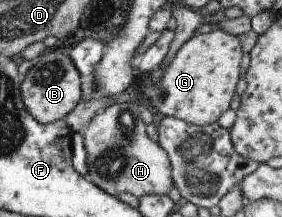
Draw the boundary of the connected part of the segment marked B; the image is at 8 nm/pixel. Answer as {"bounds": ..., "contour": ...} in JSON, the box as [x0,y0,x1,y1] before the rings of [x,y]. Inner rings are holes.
{"bounds":[21,51,85,124],"contour":[[[48,51],[46,55],[40,55],[38,61],[28,70],[23,77],[21,91],[25,100],[25,107],[29,113],[42,124],[52,124],[64,120],[68,113],[74,111],[74,107],[83,100],[83,83],[85,78],[81,76],[78,67],[68,55],[60,51]]]}

